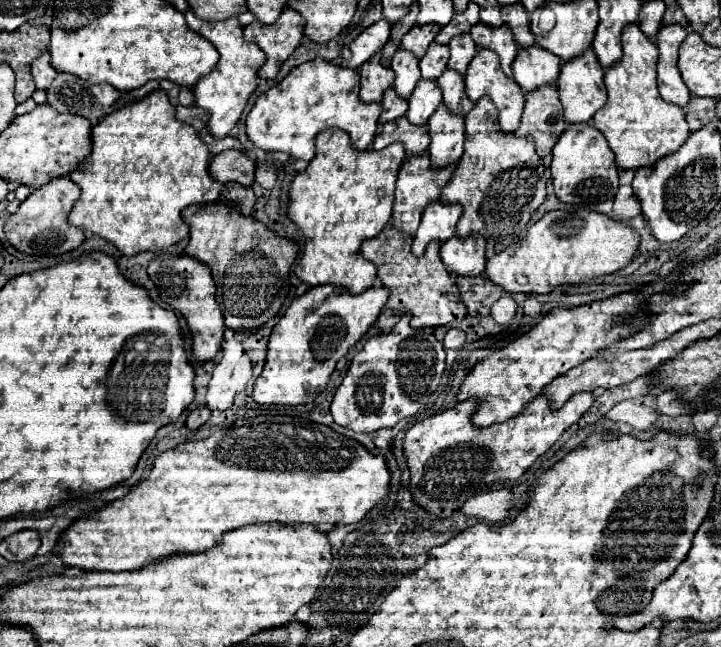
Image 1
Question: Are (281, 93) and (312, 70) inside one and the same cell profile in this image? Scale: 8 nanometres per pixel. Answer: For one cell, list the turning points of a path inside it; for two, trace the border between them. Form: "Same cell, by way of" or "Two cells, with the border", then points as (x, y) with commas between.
Same cell, by way of (284, 94)

